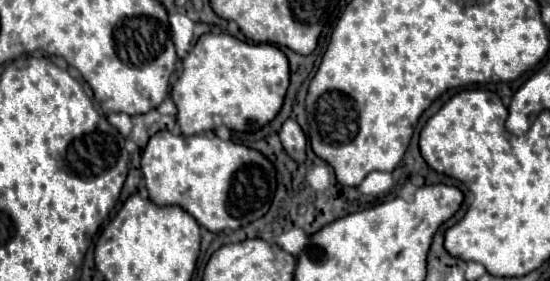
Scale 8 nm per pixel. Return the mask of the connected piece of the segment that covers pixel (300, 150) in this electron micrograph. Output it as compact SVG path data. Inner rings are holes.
M287 120L279 132L281 144L285 148L285 152L299 164L305 162L305 146L307 146L307 138L301 130L301 126L295 120Z

